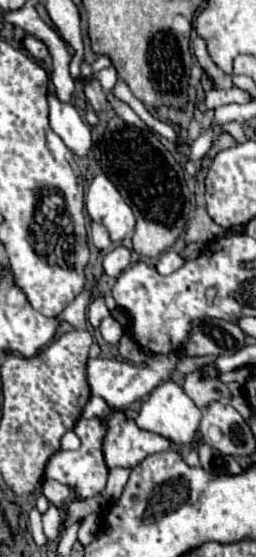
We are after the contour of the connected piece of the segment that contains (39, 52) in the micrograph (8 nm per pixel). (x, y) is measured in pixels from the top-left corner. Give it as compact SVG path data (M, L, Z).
M30 35L24 39L24 47L28 49L28 53L30 53L36 61L42 61L42 59L48 55L46 45L44 45L42 41L38 41L38 39L34 39L34 37L30 37Z

